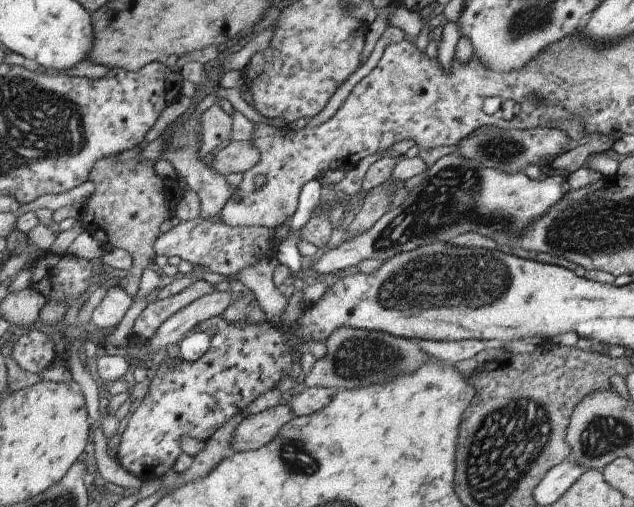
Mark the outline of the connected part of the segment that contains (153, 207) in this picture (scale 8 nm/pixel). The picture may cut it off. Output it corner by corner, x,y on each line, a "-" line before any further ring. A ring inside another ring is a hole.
114,157
101,159
91,171
89,179
95,183
95,191
80,212
80,223
84,230
100,241
104,251
117,247
131,255
132,266
118,286
133,297
138,290
141,272
156,261
158,253
155,243
162,235
160,225
173,217
185,191
179,179
156,174
153,162
136,163
134,158
121,163

